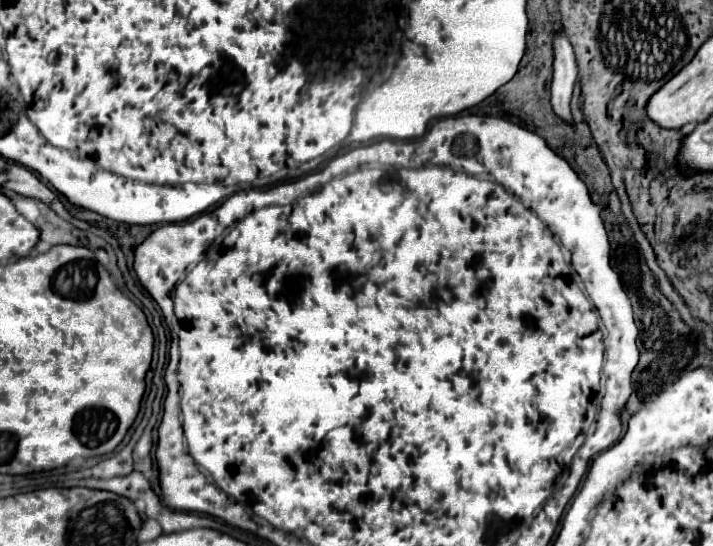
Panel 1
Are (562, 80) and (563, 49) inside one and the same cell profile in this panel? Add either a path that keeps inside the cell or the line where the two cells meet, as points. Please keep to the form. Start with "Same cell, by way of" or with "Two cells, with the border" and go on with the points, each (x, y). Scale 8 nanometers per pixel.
Same cell, by way of (559, 65)

